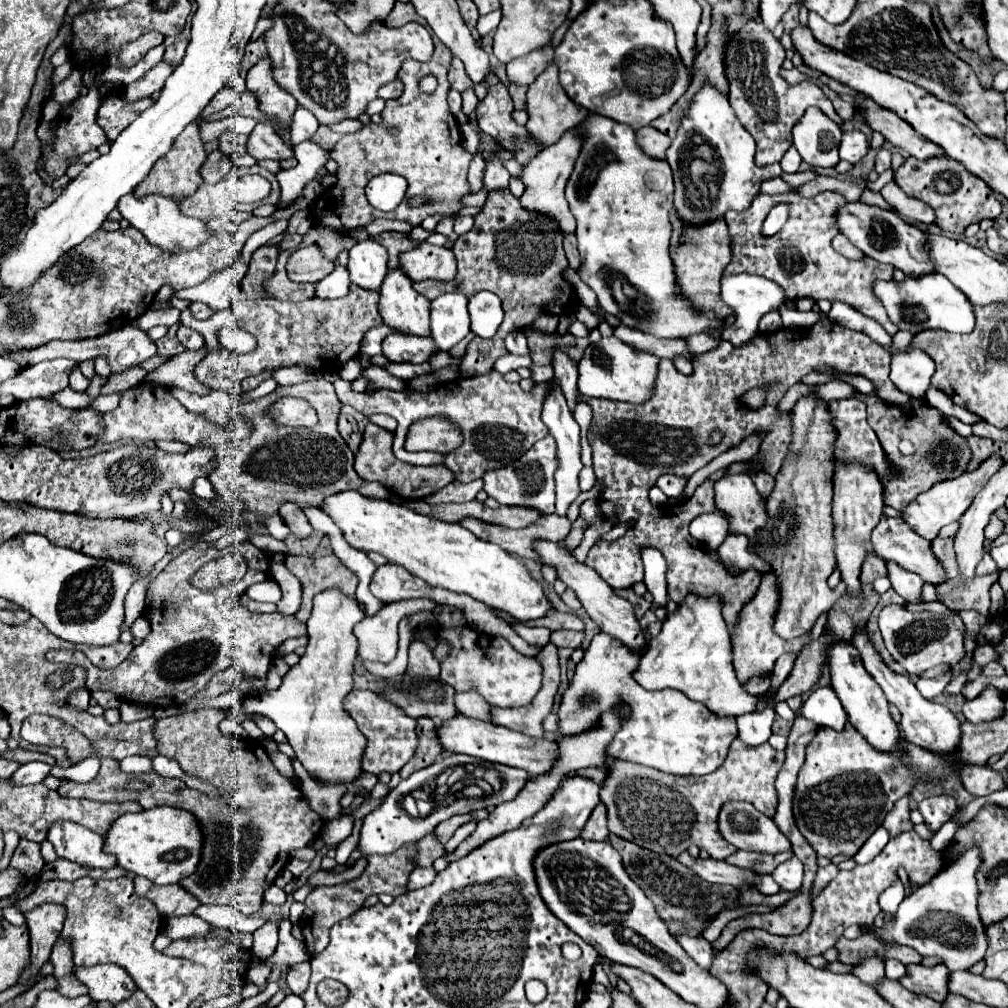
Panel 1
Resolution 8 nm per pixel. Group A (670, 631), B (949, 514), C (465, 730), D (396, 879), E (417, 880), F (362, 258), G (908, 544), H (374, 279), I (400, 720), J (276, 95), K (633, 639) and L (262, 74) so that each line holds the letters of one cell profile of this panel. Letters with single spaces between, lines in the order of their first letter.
A
B
C
D
E
F H
G
I
J L
K

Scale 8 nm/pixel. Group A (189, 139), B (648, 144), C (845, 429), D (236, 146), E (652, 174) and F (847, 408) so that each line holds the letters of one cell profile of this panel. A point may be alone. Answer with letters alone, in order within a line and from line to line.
A
B
C F
D
E

